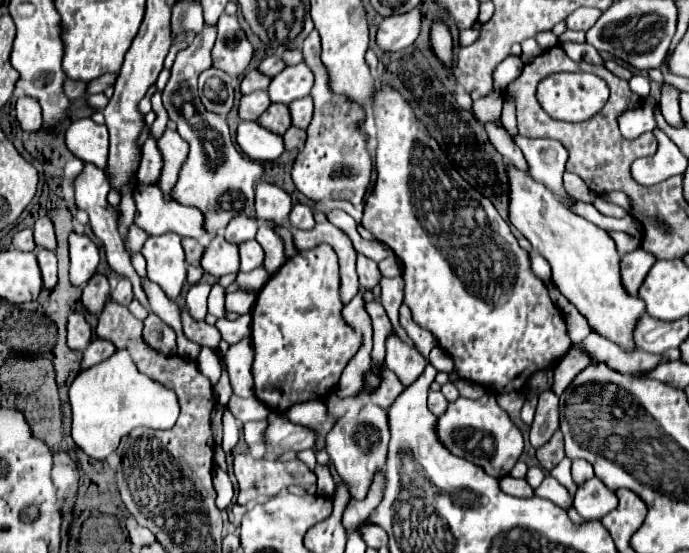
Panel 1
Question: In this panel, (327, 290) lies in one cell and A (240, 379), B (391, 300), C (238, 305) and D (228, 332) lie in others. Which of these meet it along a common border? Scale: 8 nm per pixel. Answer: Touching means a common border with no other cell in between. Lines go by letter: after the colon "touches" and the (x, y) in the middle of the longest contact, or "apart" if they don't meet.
A: touches (251, 365)
B: apart
C: touches (254, 304)
D: touches (250, 325)

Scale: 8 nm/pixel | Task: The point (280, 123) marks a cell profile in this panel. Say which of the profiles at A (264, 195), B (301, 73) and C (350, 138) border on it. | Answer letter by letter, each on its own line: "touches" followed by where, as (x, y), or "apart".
A: apart
B: touches (280, 103)
C: apart

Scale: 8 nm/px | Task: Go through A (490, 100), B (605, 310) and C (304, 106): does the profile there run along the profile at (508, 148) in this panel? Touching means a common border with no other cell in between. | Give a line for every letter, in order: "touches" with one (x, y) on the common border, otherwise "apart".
A: touches (493, 124)
B: touches (518, 168)
C: apart

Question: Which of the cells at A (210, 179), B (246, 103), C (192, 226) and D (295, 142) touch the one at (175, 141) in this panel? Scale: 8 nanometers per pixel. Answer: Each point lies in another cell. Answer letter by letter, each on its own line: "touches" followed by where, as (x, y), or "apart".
A: touches (185, 159)
B: apart
C: touches (160, 188)
D: apart

